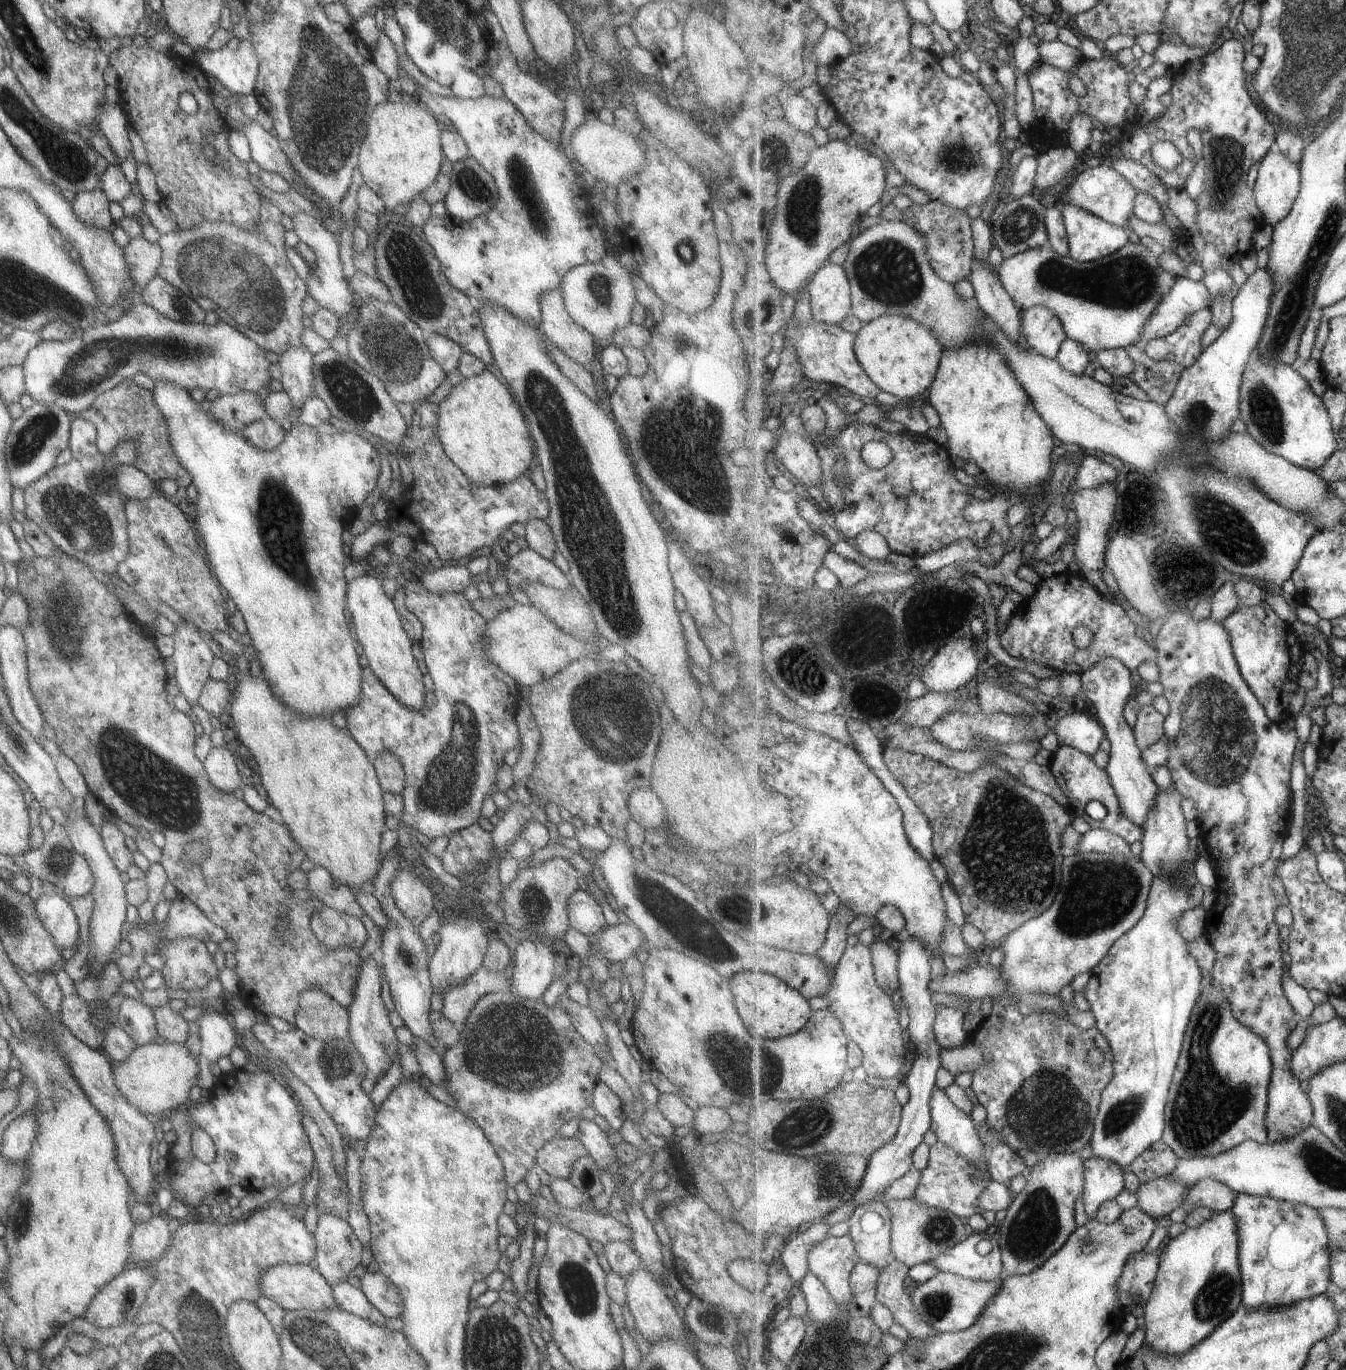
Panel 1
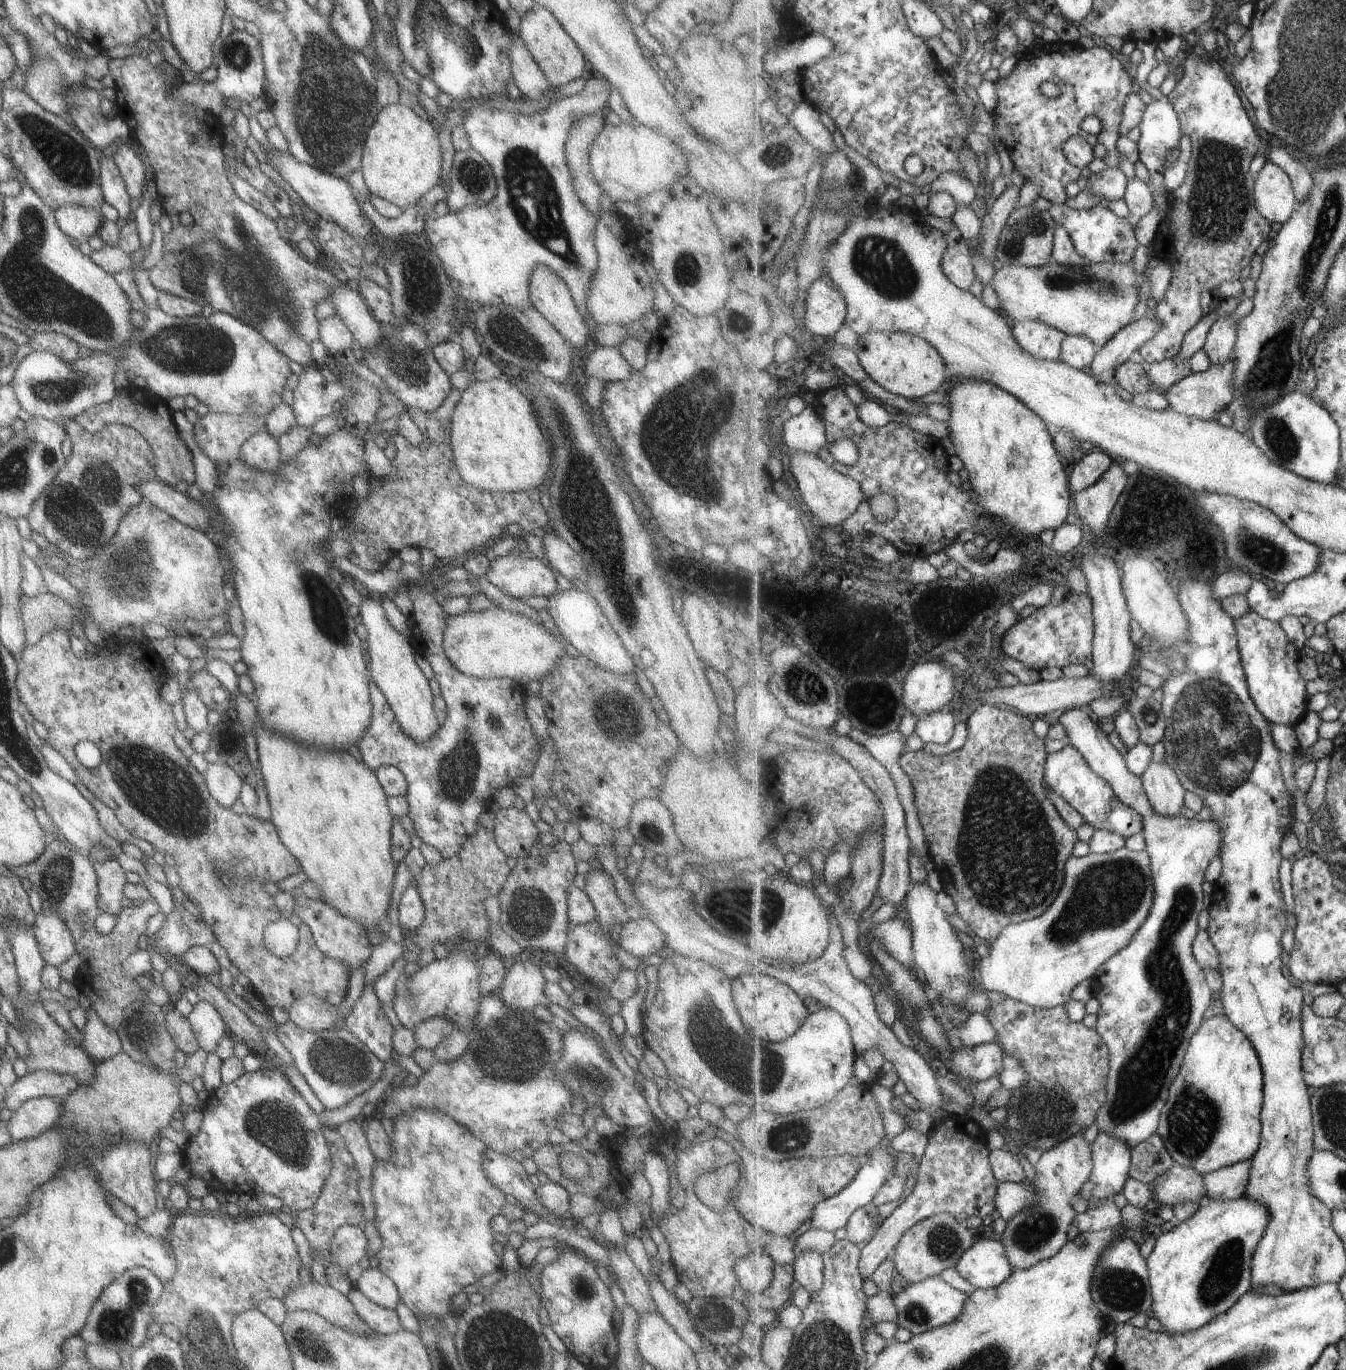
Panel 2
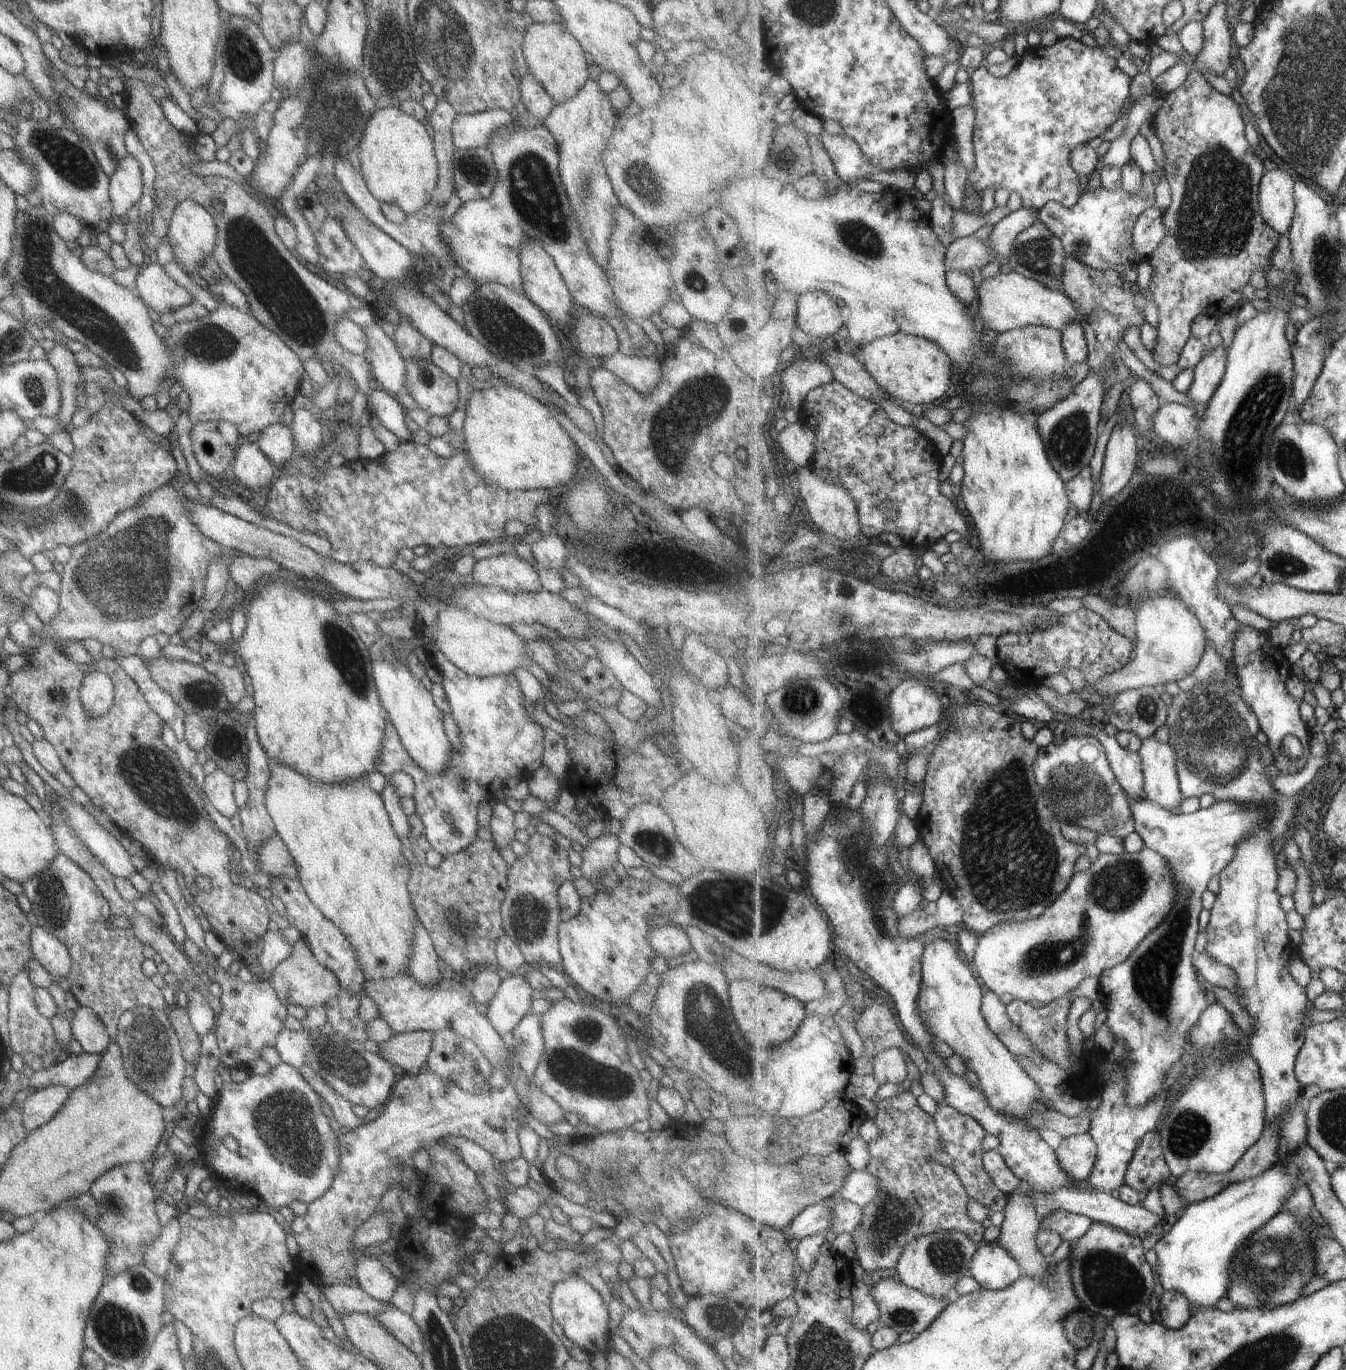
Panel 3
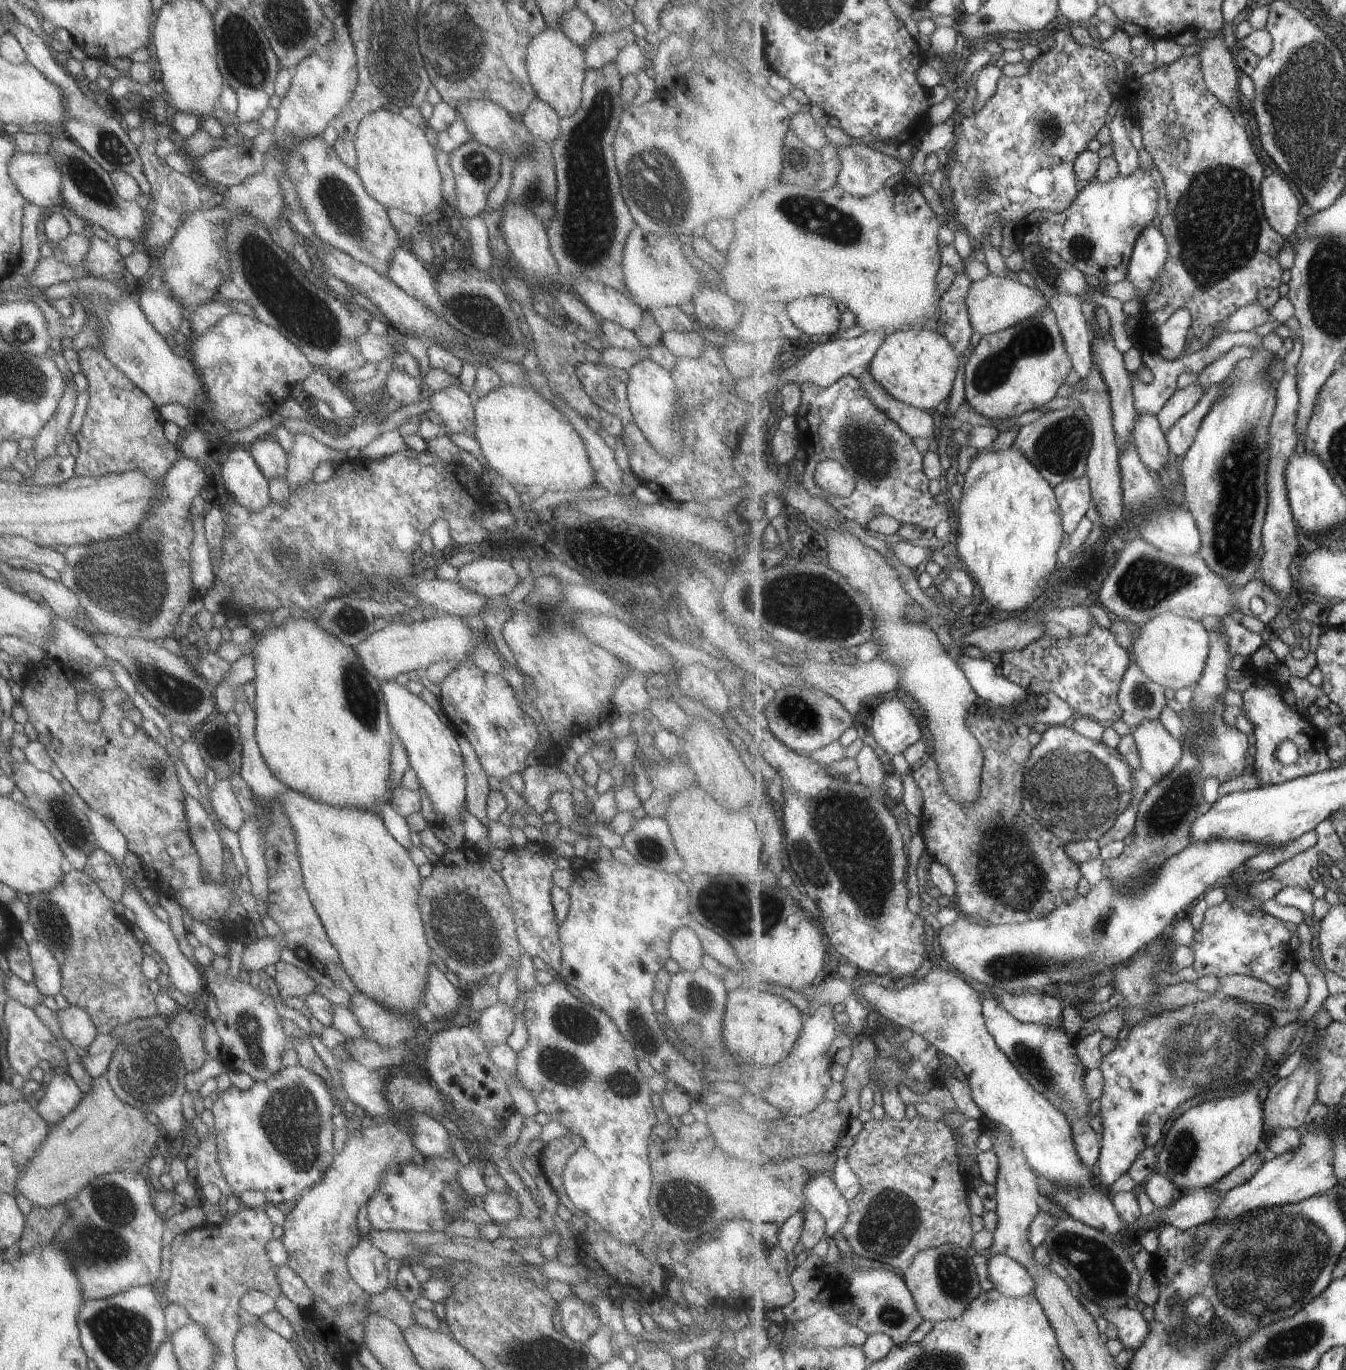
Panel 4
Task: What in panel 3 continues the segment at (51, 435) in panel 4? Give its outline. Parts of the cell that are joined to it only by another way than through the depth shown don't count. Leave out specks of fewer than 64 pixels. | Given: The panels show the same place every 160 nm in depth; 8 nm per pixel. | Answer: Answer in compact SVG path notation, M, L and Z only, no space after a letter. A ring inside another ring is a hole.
M54 338L58 345L46 352L46 361L56 372L58 394L60 396L60 406L54 418L58 422L57 430L67 430L71 417L77 408L75 398L77 398L77 384L80 381L80 367L76 365L73 359L74 347L67 350L63 346L66 343L64 339Z

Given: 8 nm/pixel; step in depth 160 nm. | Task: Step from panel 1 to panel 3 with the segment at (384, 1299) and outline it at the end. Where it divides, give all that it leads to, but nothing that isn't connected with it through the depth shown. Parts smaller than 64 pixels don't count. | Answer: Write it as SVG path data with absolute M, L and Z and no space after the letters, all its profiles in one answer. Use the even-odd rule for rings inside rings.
M361 1255L354 1261L354 1275L358 1287L366 1295L386 1303L395 1287L399 1284L377 1257L373 1256L365 1257Z

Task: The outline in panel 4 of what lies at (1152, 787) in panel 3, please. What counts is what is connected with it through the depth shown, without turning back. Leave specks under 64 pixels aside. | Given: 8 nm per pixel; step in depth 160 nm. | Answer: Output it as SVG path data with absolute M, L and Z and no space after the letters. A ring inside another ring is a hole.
M1159 718L1145 721L1131 730L1131 734L1135 737L1142 766L1155 783L1166 777L1182 759L1183 743L1171 736Z

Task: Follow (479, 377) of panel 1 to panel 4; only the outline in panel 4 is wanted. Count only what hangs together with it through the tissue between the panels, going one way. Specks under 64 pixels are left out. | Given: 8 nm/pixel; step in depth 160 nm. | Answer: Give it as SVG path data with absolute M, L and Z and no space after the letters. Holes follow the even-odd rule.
M500 384L484 396L473 397L473 433L482 458L489 469L506 480L509 485L527 486L540 493L574 493L594 485L594 472L585 454L581 436L573 430L565 414L561 414L551 402L537 396L536 392L521 386Z

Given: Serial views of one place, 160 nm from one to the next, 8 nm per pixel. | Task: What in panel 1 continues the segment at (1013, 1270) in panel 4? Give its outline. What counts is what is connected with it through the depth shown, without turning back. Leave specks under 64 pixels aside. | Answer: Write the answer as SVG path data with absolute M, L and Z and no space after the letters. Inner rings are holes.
M971 1233L966 1241L955 1245L931 1262L940 1272L953 1273L976 1281L997 1281L1004 1276L1002 1248L996 1241L991 1244L991 1250L987 1254L981 1254L979 1244L983 1238L991 1240L987 1233Z

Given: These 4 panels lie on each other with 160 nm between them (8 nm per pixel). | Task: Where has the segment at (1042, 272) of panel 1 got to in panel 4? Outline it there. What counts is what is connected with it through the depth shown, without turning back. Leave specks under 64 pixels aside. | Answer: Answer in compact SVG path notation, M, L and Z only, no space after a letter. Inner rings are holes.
M989 274L973 282L971 292L967 296L967 306L969 306L969 317L974 332L985 336L1013 328L1021 324L1023 320L1029 320L1031 316L1045 312L1051 306L1049 299L1039 288L1037 290L1029 288L1019 280L1011 280L1007 276L999 277Z

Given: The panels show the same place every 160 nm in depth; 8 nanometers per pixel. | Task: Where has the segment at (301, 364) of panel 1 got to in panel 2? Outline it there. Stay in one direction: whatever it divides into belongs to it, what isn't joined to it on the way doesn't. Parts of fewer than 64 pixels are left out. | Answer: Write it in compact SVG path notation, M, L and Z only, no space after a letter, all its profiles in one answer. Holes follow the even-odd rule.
M315 364L303 368L297 377L290 409L296 424L310 429L319 418L332 414L333 404L344 394L343 386L337 380L329 380Z

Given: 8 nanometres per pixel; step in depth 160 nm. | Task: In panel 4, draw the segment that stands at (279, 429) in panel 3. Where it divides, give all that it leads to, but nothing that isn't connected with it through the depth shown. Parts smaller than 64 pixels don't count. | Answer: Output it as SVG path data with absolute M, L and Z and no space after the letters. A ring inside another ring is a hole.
M257 438L247 445L247 449L267 481L275 476L285 475L287 454L277 440Z

